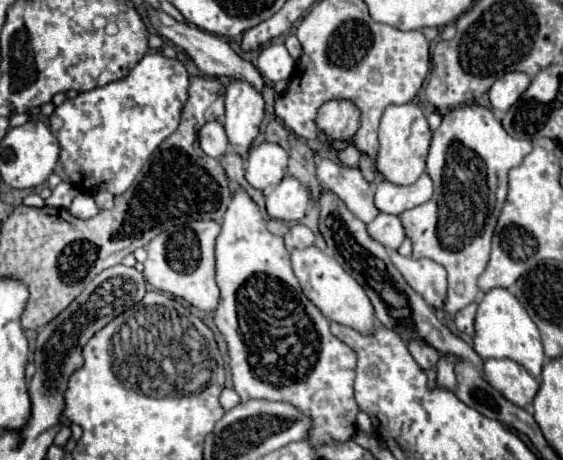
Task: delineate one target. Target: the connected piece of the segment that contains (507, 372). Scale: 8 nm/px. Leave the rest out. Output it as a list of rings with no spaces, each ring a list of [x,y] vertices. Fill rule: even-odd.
[[[485,359],[483,361],[483,379],[491,383],[507,401],[517,407],[525,407],[533,401],[539,381],[535,381],[523,365],[511,359]]]

